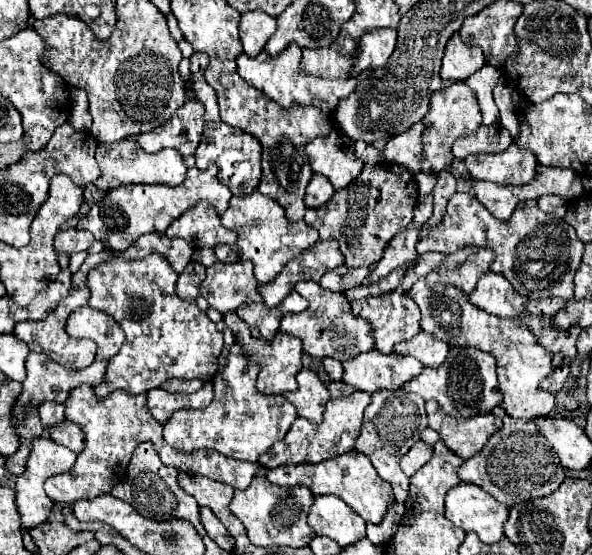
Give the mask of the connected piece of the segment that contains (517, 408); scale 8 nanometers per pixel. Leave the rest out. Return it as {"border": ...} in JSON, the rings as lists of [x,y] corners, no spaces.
{"border":[[[419,278],[411,290],[405,292],[413,298],[421,310],[421,328],[447,342],[449,346],[475,346],[489,352],[497,360],[497,376],[503,392],[501,406],[511,418],[531,420],[547,416],[553,410],[555,398],[551,392],[541,390],[539,382],[551,372],[551,354],[537,342],[527,326],[517,318],[497,318],[473,306],[463,290],[451,284],[427,286],[425,278]]]}

